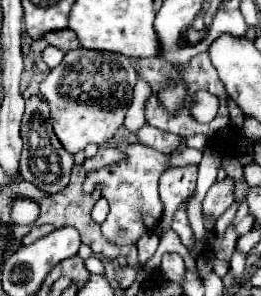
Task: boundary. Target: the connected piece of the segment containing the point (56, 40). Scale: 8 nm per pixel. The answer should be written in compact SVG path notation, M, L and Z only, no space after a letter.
M59 29L59 31L47 33L47 35L45 35L45 41L47 41L49 45L55 45L55 47L63 49L65 53L79 47L79 41L77 41L75 33L71 33L71 29Z

